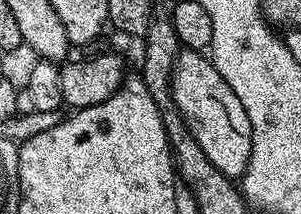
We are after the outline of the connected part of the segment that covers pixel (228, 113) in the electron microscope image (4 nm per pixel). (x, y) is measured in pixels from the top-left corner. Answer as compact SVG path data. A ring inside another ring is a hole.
M182 50L174 70L172 104L184 118L188 130L200 142L200 150L208 154L208 162L220 170L220 174L240 178L245 174L252 154L252 126L240 98L232 94L232 86L216 70L216 66L201 51Z

